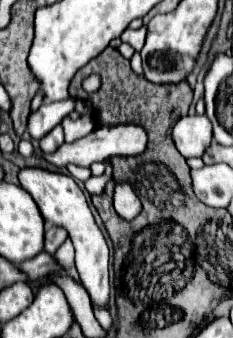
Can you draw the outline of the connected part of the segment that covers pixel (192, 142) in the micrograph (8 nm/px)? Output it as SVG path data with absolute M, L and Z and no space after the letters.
M182 116L172 126L172 140L184 158L202 156L212 142L212 124L206 116Z

